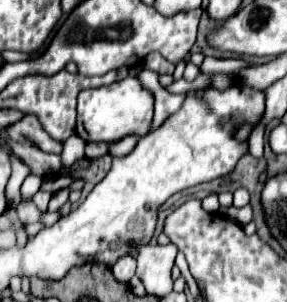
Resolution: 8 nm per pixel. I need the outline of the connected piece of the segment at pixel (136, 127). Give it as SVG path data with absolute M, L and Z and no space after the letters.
M127 76L117 80L109 86L83 90L77 100L77 130L75 134L81 136L87 143L109 142L119 140L129 134L143 136L149 132L149 124L153 118L153 96L145 88L141 88L135 76Z

